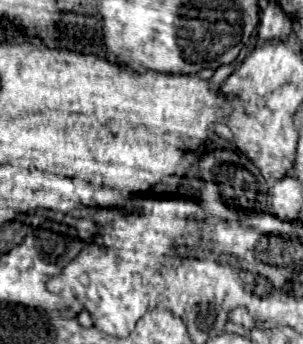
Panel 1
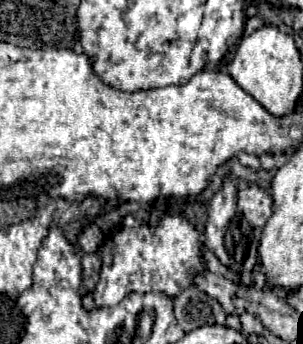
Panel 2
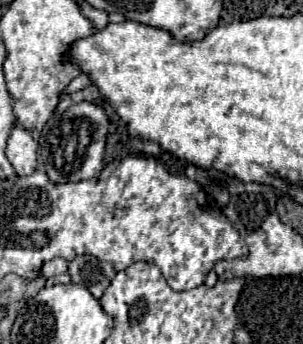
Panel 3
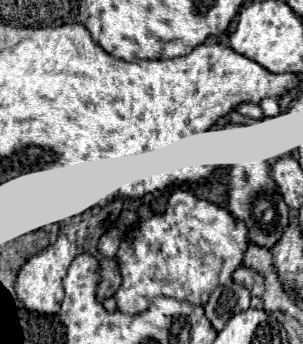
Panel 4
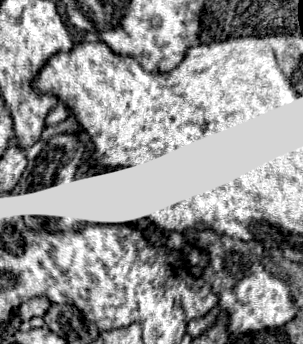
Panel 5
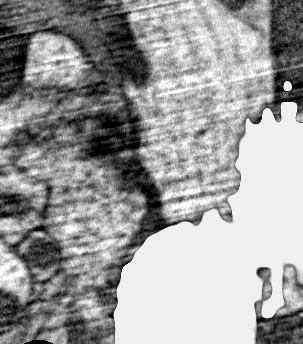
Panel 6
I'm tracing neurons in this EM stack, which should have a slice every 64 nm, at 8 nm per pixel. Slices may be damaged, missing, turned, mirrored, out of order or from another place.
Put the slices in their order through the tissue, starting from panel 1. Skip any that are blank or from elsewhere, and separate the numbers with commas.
1, 3, 5, 6, 4, 2

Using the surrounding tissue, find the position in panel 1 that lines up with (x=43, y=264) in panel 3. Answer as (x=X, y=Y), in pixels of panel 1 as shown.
(x=255, y=314)

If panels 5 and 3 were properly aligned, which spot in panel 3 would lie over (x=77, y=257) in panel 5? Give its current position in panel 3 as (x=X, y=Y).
(x=93, y=205)

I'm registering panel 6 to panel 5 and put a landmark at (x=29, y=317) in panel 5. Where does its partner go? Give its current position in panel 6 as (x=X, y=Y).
(x=40, y=294)

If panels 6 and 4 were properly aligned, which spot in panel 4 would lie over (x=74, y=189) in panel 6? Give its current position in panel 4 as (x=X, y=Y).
(x=164, y=267)

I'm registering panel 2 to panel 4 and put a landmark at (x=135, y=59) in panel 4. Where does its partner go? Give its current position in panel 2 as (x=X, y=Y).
(x=137, y=88)

